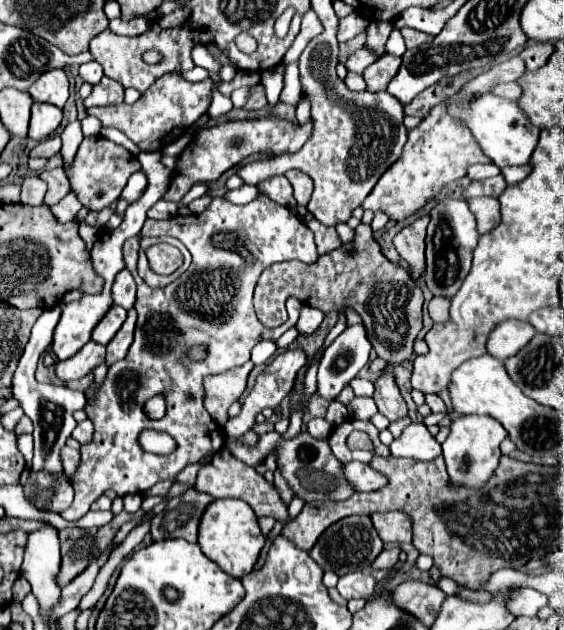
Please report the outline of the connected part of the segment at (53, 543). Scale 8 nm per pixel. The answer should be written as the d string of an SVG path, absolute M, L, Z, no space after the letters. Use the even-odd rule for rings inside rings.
M46 526L42 530L30 532L22 562L22 576L30 582L42 612L50 612L50 608L60 598L60 588L58 584L54 584L58 566L60 566L58 530Z

